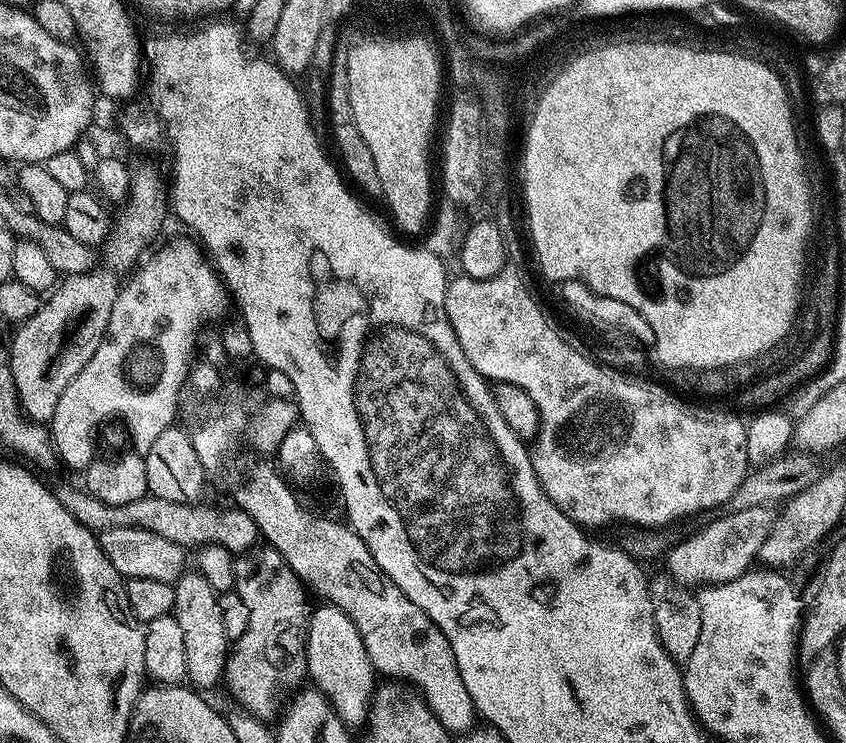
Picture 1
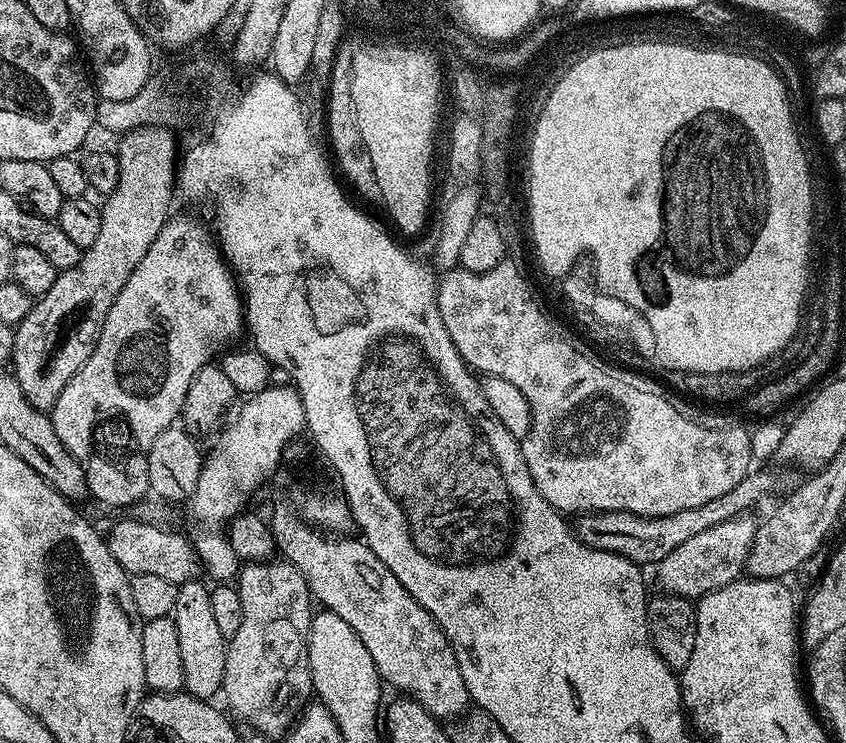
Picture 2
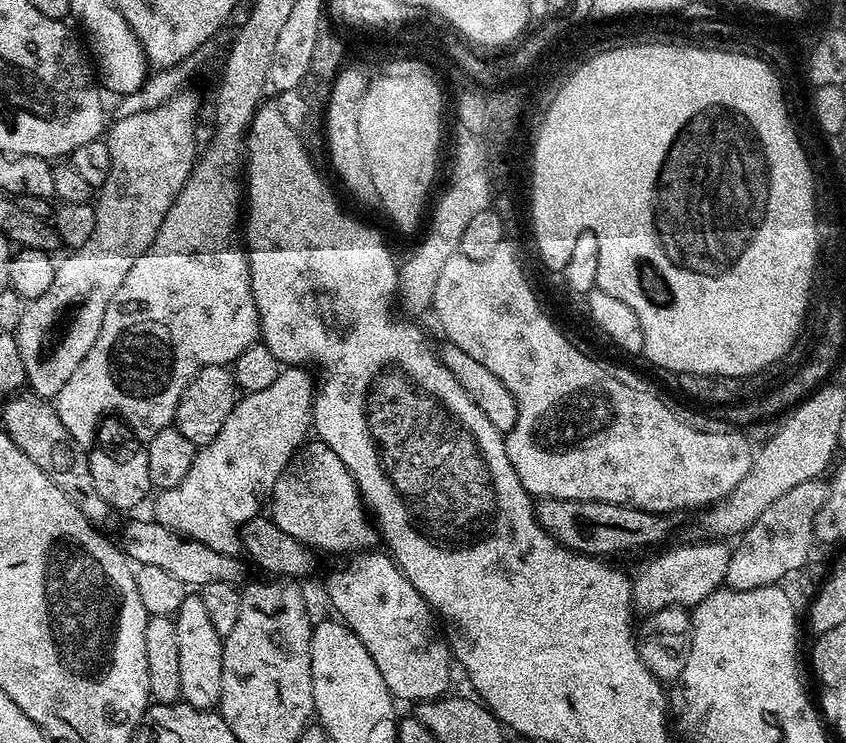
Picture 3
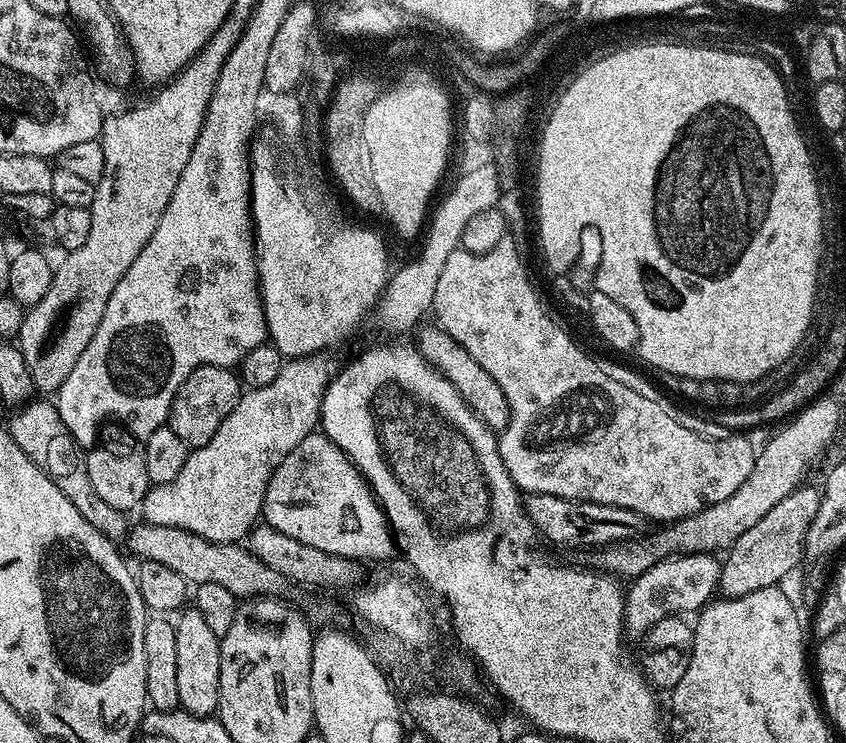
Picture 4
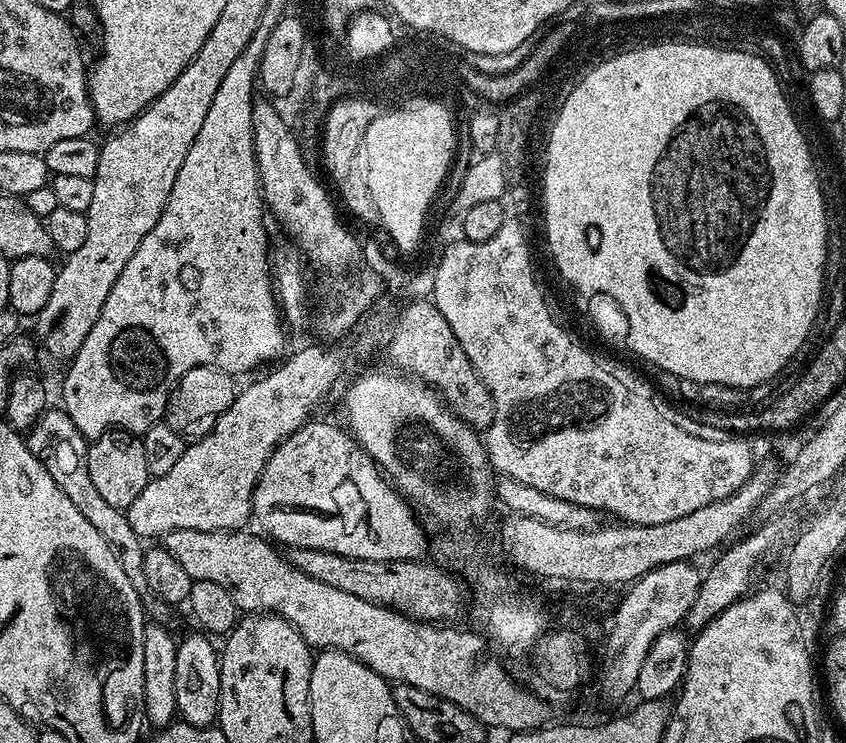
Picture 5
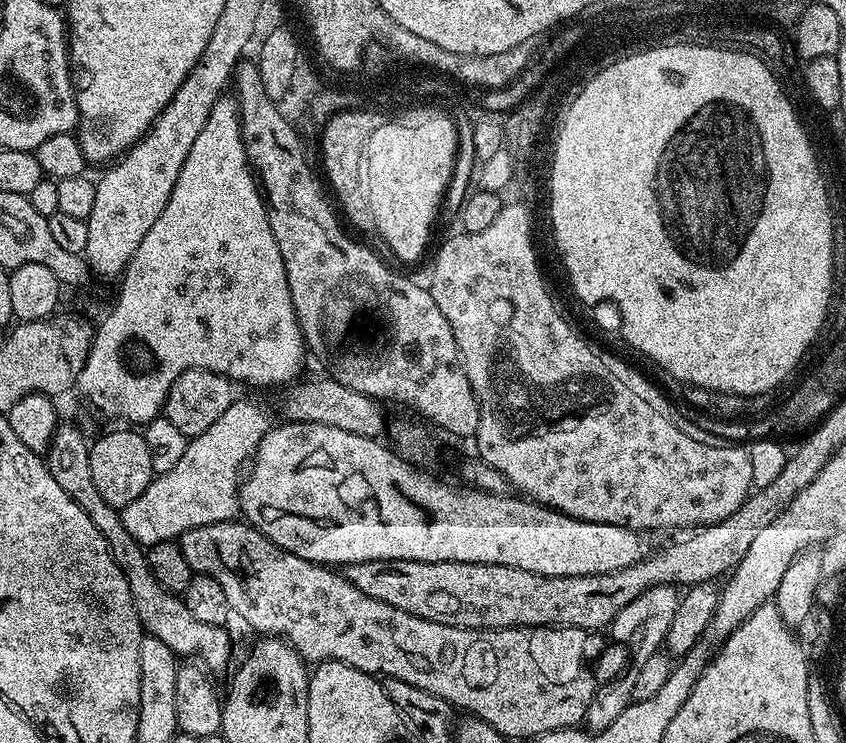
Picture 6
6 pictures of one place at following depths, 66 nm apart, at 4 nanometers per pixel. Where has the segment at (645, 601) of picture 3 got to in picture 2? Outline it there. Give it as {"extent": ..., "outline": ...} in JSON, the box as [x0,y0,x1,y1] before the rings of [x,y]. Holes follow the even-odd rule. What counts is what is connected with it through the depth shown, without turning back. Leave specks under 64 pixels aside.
{"extent":[658,514,758,598],"outline":[[[745,514],[737,516],[735,520],[718,522],[718,526],[710,526],[710,530],[682,542],[682,546],[666,554],[658,566],[660,584],[665,588],[663,591],[673,596],[699,598],[741,579],[748,555],[752,552],[757,527],[758,520],[752,514]]]}

